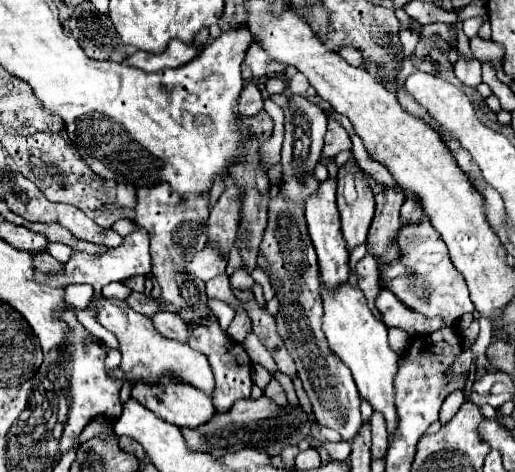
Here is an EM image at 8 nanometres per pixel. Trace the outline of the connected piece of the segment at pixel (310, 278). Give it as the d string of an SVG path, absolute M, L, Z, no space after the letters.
M281 195L269 203L269 223L259 249L267 261L275 299L279 301L279 313L275 317L277 333L281 335L289 355L297 365L297 375L301 377L303 389L311 399L317 423L339 431L343 441L353 443L353 439L357 437L363 425L363 419L359 413L361 399L353 383L351 371L329 349L321 329L323 303L321 303L321 291L319 291L321 289L319 265L317 265L313 243L307 233L305 215L299 203L287 201Z

